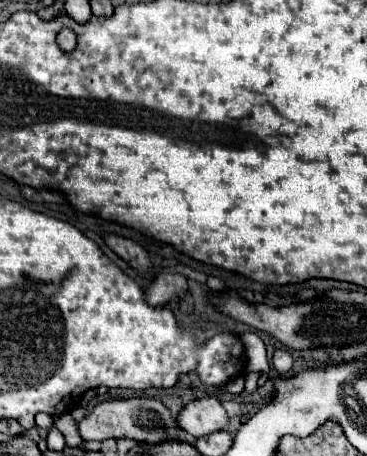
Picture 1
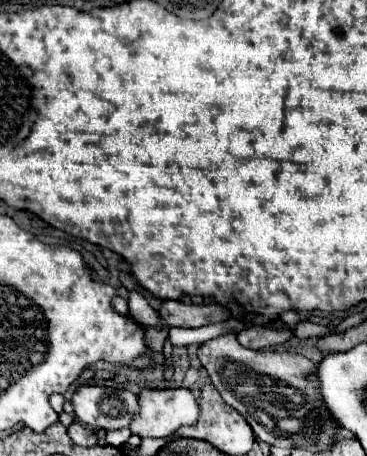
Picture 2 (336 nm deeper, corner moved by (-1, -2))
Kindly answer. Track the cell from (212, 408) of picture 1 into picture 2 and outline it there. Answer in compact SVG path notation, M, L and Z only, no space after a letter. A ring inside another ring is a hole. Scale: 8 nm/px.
M162 389L162 391L142 391L140 393L140 413L132 421L130 431L138 437L164 439L174 435L180 427L196 425L200 407L194 395L180 389Z

